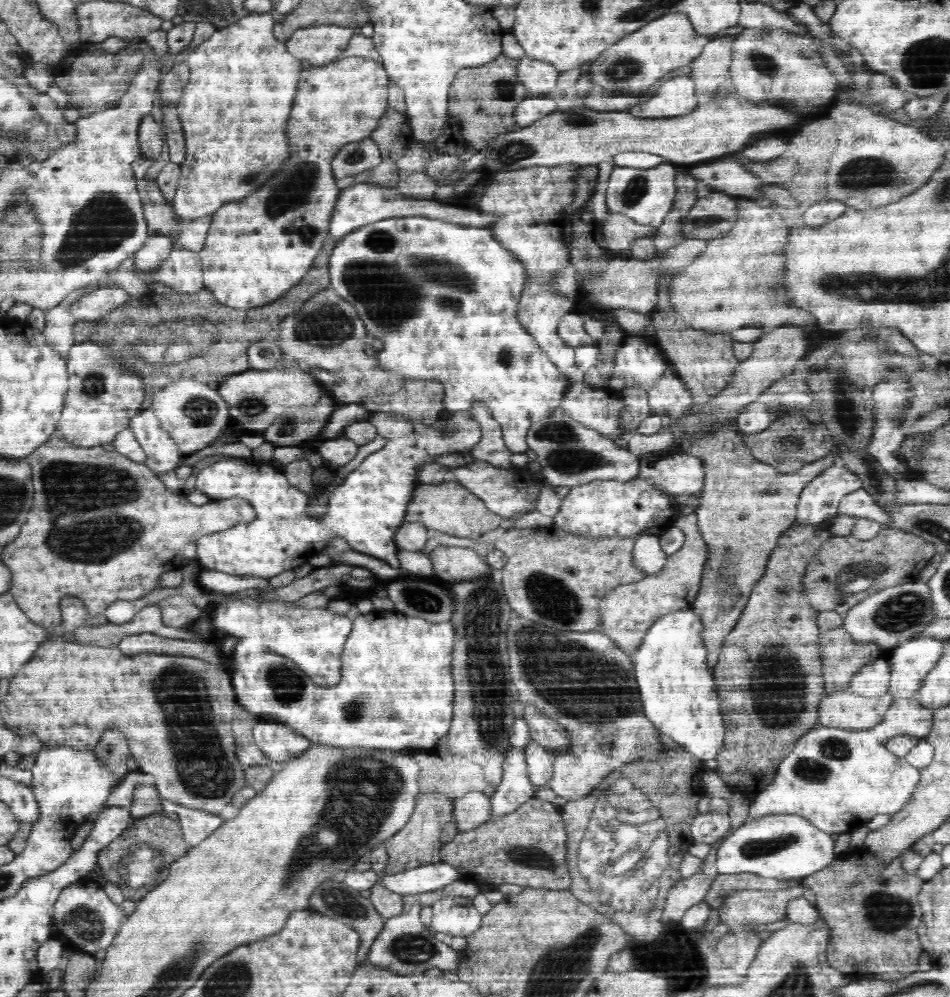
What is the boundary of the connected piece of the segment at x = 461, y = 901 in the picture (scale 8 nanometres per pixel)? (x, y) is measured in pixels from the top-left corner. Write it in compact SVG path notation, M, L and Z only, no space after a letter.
M444 896L431 905L431 924L437 932L453 936L468 936L481 927L483 915L468 897Z

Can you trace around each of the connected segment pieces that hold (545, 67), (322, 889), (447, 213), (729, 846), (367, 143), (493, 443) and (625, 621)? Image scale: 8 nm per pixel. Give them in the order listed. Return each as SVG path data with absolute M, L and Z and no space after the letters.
M523 55L516 68L517 80L522 82L522 86L526 86L530 96L550 94L552 90L557 90L556 78L560 72L552 64L544 60L532 60L532 57Z
M328 878L328 880L324 880L320 886L314 888L314 892L312 892L312 896L310 896L308 900L310 900L310 906L316 908L318 912L328 912L328 916L347 921L354 929L358 929L362 942L357 952L357 961L360 968L362 968L362 965L368 965L368 953L374 941L378 938L380 932L382 932L386 921L378 914L378 911L370 902L370 899L362 896L359 890L349 888L344 881L339 882L335 881L334 878L332 878L332 880Z
M359 182L354 185L345 187L341 190L335 208L336 216L332 215L330 230L334 238L344 236L364 224L384 220L388 216L426 216L437 220L452 222L468 227L474 227L482 230L492 230L492 226L498 222L494 214L484 214L478 210L468 210L468 208L458 208L458 206L448 206L434 200L410 200L411 196L402 196L399 188L386 187L379 184L366 184Z
M770 815L763 819L748 819L728 838L714 847L715 865L719 874L736 874L751 872L770 880L784 882L800 882L807 876L826 868L837 856L834 854L834 841L826 834L812 827L808 821L796 815Z
M370 136L356 143L348 144L338 156L332 159L335 177L339 179L370 170L383 162L382 153L375 140Z
M470 404L466 409L482 428L482 440L478 446L474 446L470 453L480 461L486 461L494 466L502 468L515 467L510 462L512 452L508 451L503 441L503 432L501 424L494 420L489 408L484 408L480 404Z
M696 512L678 514L673 525L684 533L681 548L671 556L667 556L665 564L656 572L640 580L614 586L597 601L597 628L601 634L612 639L618 648L628 652L631 658L642 646L648 630L659 619L669 614L676 615L682 609L692 609L699 591L702 570L707 560L707 549L699 530Z

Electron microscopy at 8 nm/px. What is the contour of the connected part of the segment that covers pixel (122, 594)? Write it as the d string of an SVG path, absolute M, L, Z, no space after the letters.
M53 438L22 461L31 468L34 504L18 536L4 544L1 560L13 572L14 584L9 592L12 598L34 623L46 627L58 628L64 624L61 602L66 597L82 601L86 617L95 617L104 615L112 602L145 596L157 587L157 580L164 572L179 570L184 558L196 558L200 537L254 518L252 506L236 497L194 506L186 497L170 493L144 463L134 462L116 449L78 448Z

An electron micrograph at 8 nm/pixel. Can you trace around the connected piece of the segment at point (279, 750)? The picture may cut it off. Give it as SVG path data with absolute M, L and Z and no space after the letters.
M257 722L253 728L253 741L268 761L283 763L312 744L292 728L272 722Z

